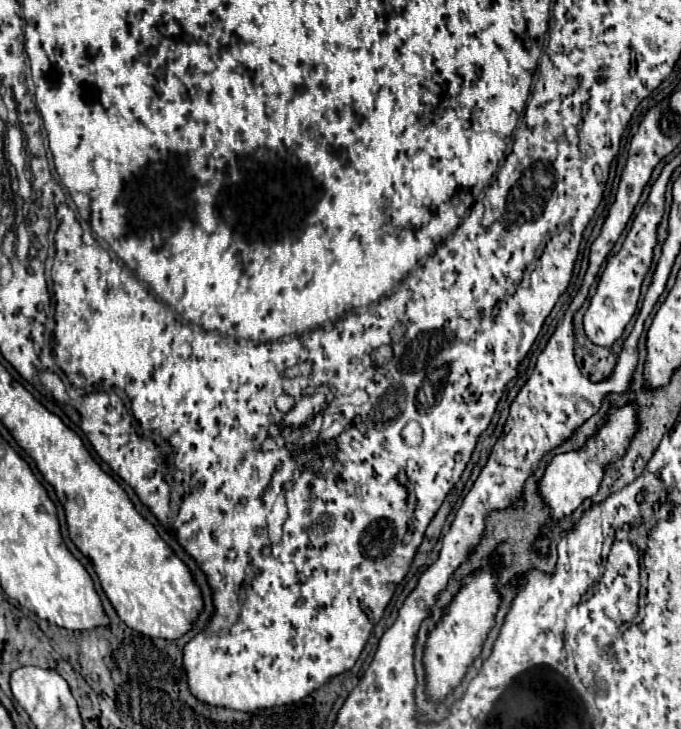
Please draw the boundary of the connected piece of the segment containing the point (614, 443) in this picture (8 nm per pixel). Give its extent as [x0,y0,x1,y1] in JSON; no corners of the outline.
[540,404,638,518]

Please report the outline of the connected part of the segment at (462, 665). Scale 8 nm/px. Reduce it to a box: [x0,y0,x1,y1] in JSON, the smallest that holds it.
[424,570,500,702]

